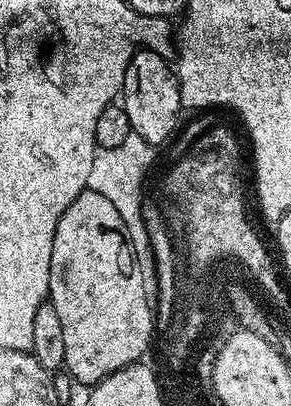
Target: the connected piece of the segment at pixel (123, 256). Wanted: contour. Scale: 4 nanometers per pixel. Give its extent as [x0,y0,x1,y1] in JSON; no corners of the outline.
[49,191,156,386]

